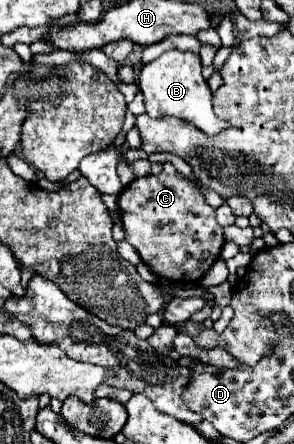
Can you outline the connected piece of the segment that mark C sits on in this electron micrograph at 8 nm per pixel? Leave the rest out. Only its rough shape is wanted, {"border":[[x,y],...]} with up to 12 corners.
{"border":[[170,162],[118,212],[142,262],[196,282],[220,258],[216,210]]}

